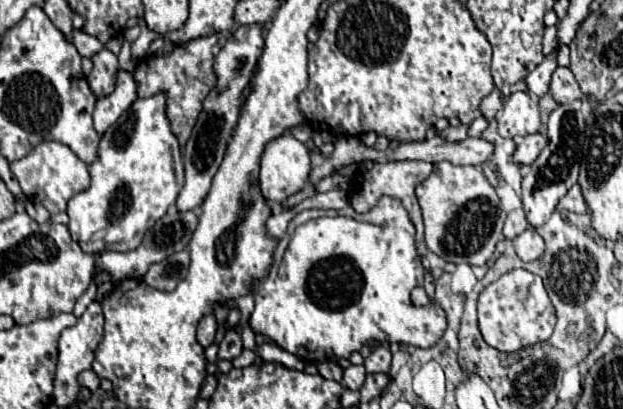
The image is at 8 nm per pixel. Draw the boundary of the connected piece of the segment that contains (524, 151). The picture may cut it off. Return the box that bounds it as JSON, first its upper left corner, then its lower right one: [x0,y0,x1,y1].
[512,134,546,166]

